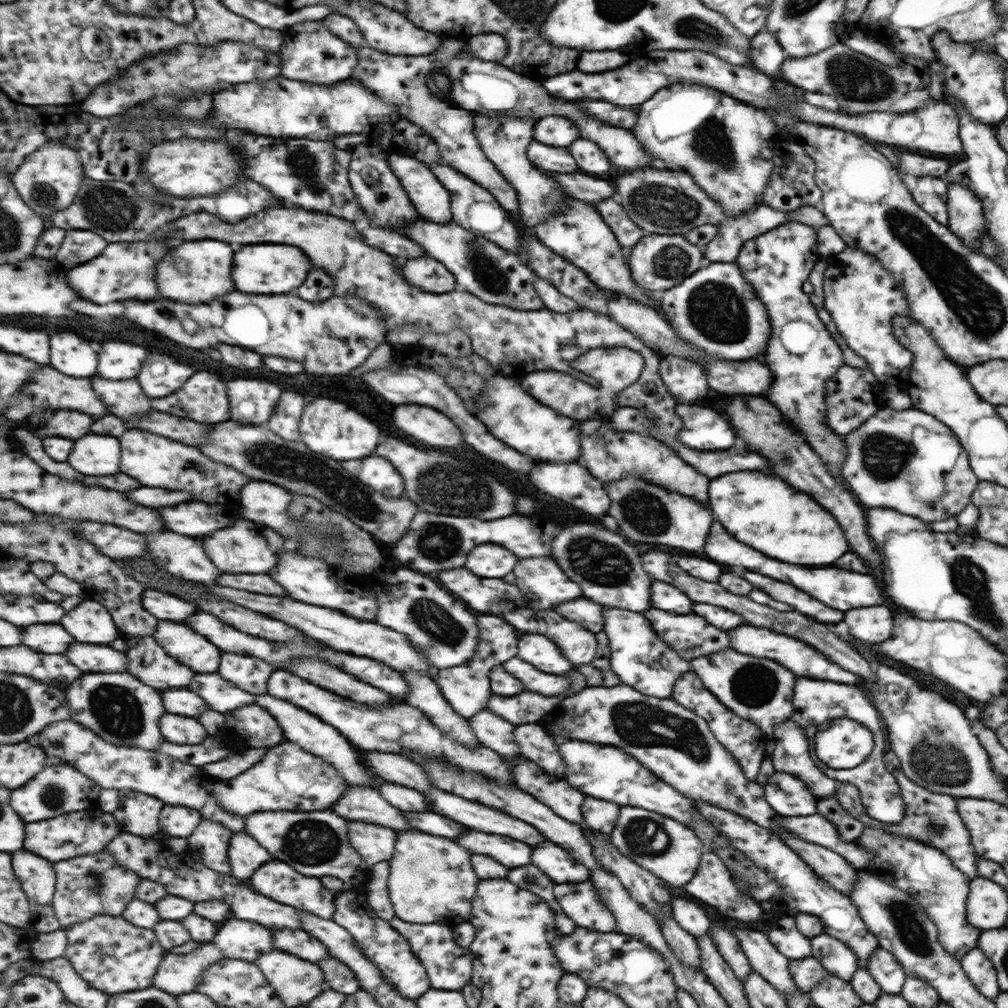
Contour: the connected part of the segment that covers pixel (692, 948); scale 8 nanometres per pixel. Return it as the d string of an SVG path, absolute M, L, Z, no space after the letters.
M671 912L668 915L664 915L660 925L662 934L668 945L670 945L670 949L674 951L674 955L682 963L702 970L700 948L698 948L697 939L678 925Z

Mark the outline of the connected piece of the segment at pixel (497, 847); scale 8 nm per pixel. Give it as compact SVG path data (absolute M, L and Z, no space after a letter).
M474 830L456 842L464 842L464 846L468 846L468 850L472 852L482 852L496 858L506 868L524 866L530 862L530 856L532 856L532 848L528 844L522 844L512 838L504 838L504 836L474 832Z

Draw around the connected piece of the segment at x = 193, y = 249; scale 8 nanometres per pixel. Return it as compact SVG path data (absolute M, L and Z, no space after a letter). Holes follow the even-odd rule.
M177 240L172 254L168 254L166 260L161 261L159 265L158 283L160 283L162 298L168 298L171 301L198 305L210 304L214 300L219 300L220 296L238 290L236 280L234 280L234 248L228 242L216 242L216 240L200 240L200 242L198 240L178 242ZM178 258L188 260L189 268L180 270Z

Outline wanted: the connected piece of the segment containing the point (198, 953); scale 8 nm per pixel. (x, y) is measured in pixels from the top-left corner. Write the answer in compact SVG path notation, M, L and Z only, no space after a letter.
M204 943L188 954L168 952L154 978L154 987L178 996L196 992L212 964L227 960L216 943Z

